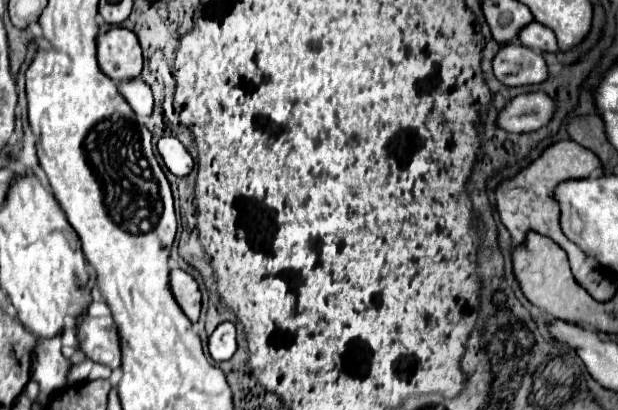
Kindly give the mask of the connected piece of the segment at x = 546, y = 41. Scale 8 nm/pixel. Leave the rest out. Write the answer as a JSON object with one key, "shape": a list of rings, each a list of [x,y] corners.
{"shape":[[[532,21],[528,25],[524,25],[520,31],[518,31],[518,41],[526,47],[530,47],[532,51],[558,51],[558,45],[556,45],[556,37],[554,37],[554,31],[544,27],[542,23],[538,21]]]}

